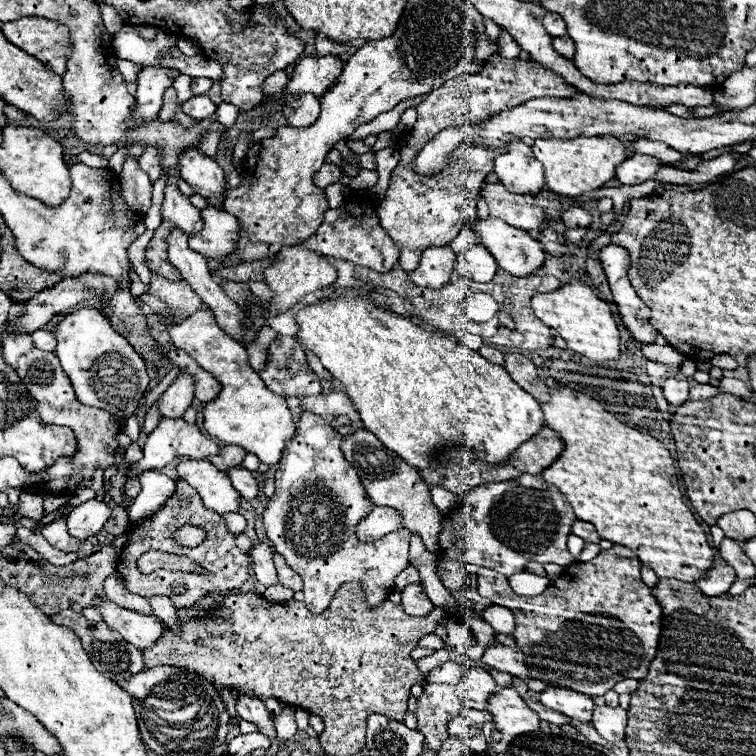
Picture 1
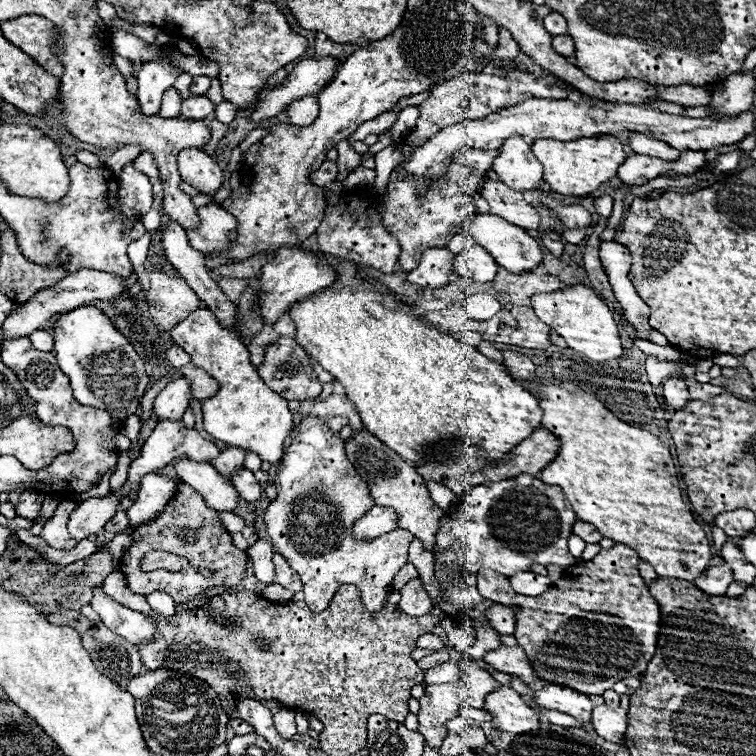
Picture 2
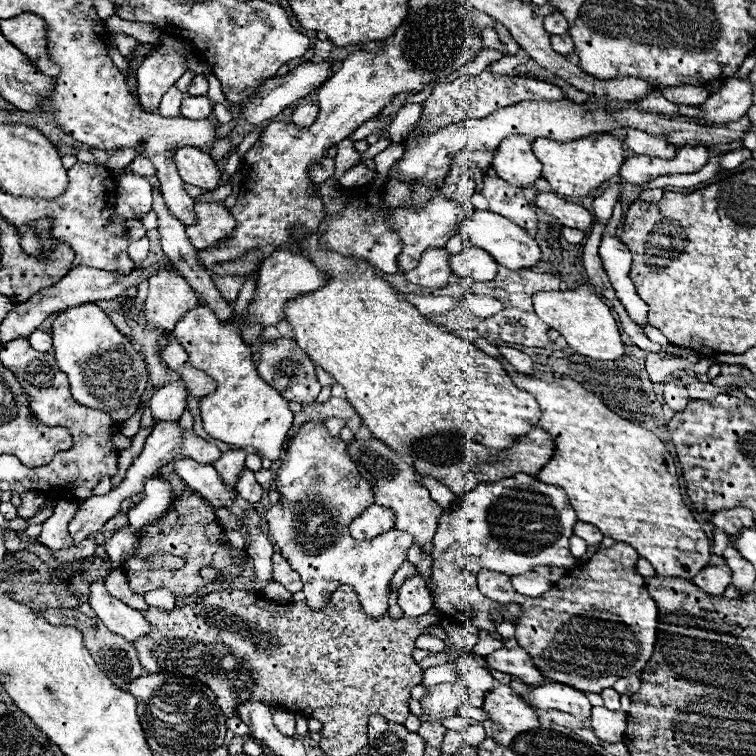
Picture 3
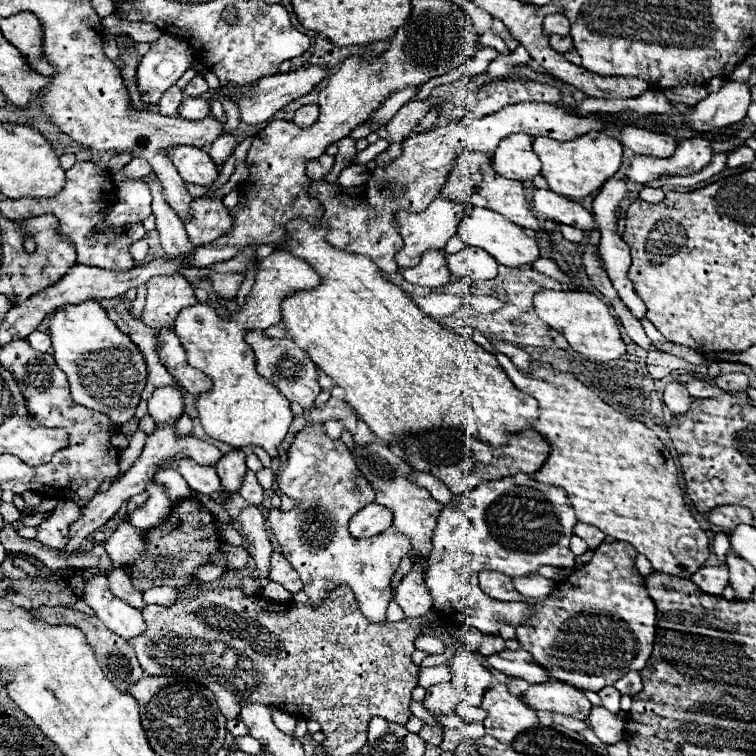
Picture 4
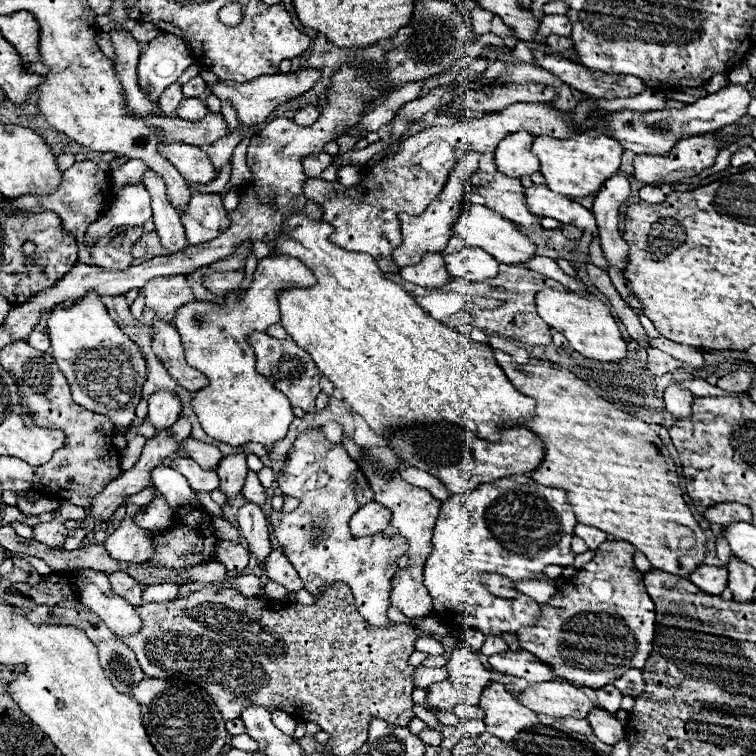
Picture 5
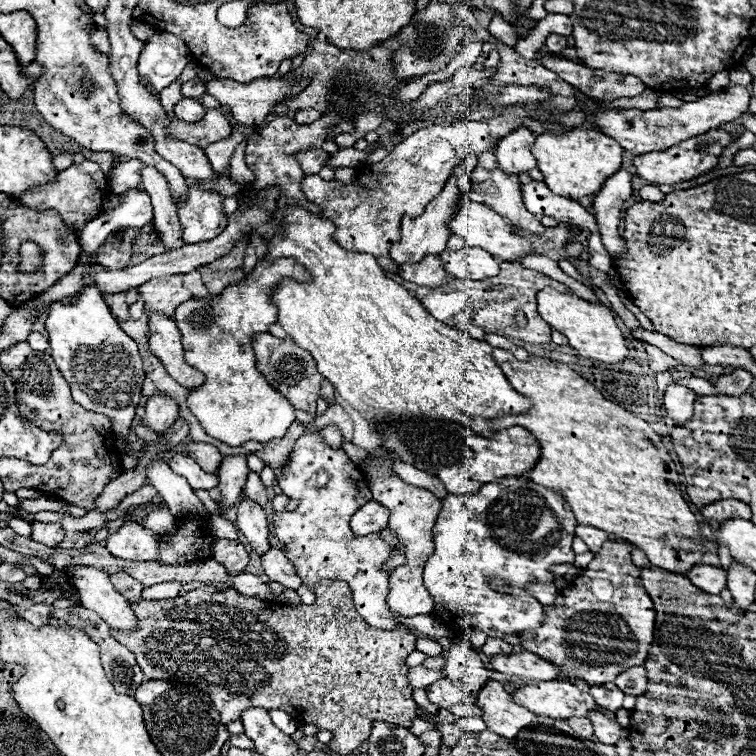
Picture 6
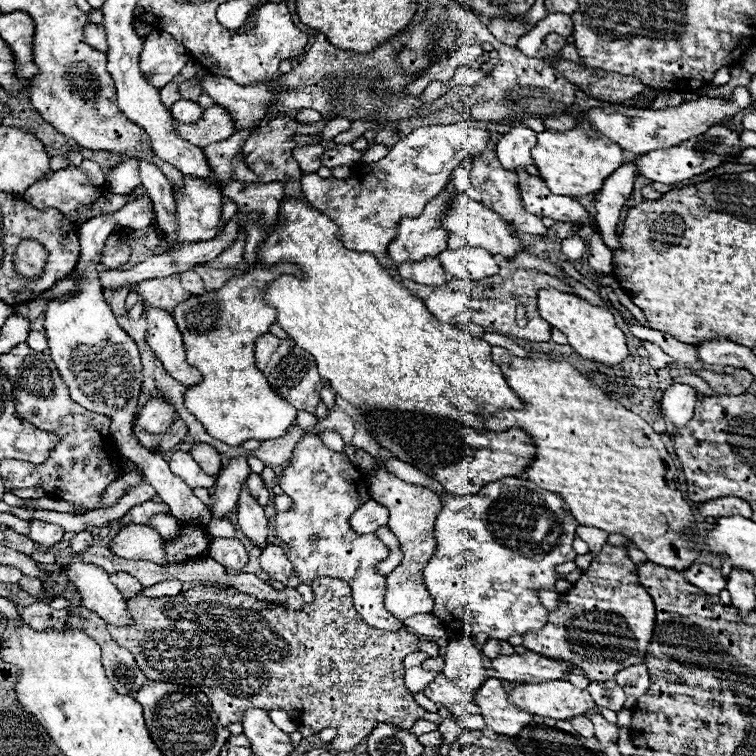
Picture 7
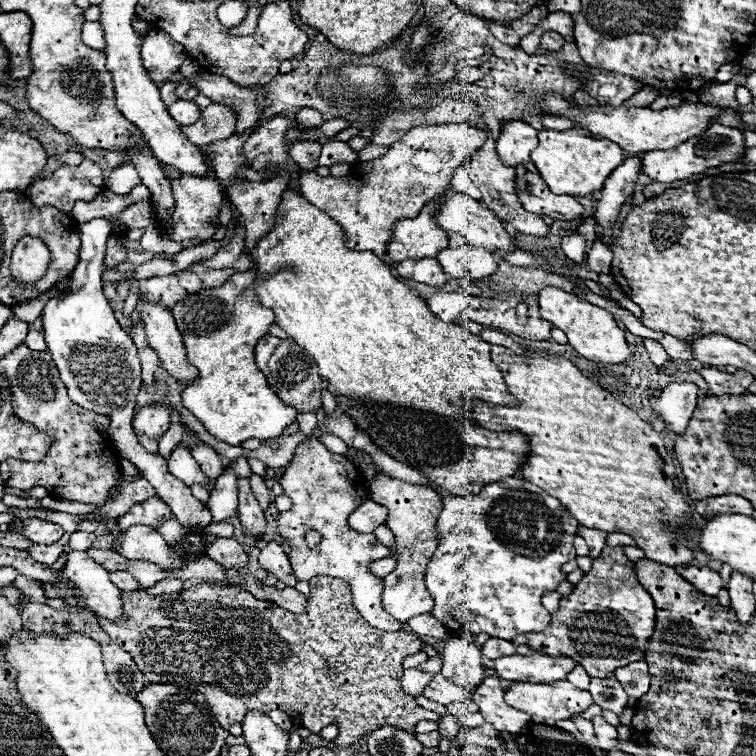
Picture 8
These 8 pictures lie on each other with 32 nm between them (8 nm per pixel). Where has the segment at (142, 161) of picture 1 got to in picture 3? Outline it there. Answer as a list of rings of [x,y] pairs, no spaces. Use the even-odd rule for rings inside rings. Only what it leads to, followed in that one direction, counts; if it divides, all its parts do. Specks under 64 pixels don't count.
[[[136,156],[128,164],[128,170],[134,172],[134,174],[138,174],[138,176],[154,176],[154,166],[146,158],[140,158],[140,156]]]

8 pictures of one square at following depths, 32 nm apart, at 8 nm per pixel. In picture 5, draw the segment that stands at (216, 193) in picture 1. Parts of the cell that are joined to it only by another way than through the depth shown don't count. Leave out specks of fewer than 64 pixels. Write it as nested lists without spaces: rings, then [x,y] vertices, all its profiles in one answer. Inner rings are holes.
[[[164,142],[164,144],[158,144],[158,152],[166,160],[170,160],[188,182],[206,184],[216,178],[216,170],[210,158],[198,146],[180,144],[180,142],[168,142],[168,144]]]

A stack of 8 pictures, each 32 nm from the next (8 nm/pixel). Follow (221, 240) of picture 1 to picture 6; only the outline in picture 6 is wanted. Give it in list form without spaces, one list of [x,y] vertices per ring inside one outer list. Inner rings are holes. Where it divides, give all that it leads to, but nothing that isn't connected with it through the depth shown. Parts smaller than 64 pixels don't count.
[[[190,182],[188,198],[178,204],[182,240],[194,244],[216,238],[226,226],[226,216],[222,210],[224,196],[214,190],[202,190],[200,186],[200,182]]]

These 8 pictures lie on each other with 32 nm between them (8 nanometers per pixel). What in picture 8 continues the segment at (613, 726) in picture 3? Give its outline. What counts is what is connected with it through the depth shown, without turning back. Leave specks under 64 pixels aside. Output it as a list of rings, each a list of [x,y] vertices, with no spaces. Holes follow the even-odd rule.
[[[594,718],[594,732],[596,732],[596,738],[598,738],[599,748],[604,752],[608,752],[610,748],[618,744],[616,726],[608,724],[604,718]]]

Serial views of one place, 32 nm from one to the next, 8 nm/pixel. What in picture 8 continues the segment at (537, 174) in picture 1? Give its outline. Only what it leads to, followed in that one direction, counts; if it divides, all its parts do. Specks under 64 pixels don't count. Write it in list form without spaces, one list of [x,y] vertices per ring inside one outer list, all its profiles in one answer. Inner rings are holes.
[[[508,120],[496,138],[496,150],[502,162],[508,166],[518,166],[530,160],[532,148],[538,146],[538,130],[534,130],[524,120]]]

